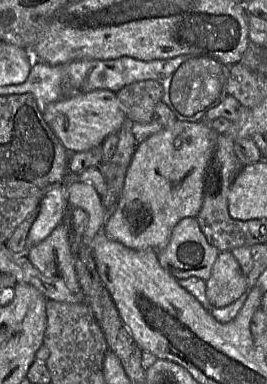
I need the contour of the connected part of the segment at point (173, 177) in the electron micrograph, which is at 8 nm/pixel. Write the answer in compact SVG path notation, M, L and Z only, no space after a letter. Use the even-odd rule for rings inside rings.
M177 120L172 126L138 143L127 170L123 189L116 209L105 224L106 234L124 246L135 249L165 247L173 228L184 218L196 217L203 202L203 184L207 164L211 157L218 132L209 122L188 122Z

